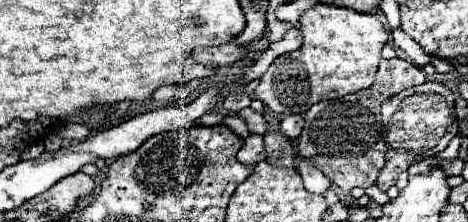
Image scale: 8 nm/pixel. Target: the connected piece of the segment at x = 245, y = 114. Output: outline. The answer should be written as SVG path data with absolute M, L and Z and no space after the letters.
M250 107L248 109L242 109L240 113L236 113L240 119L244 119L244 123L248 125L248 131L252 135L266 135L268 133L268 125L266 125L266 119L262 113L256 113L252 111Z

